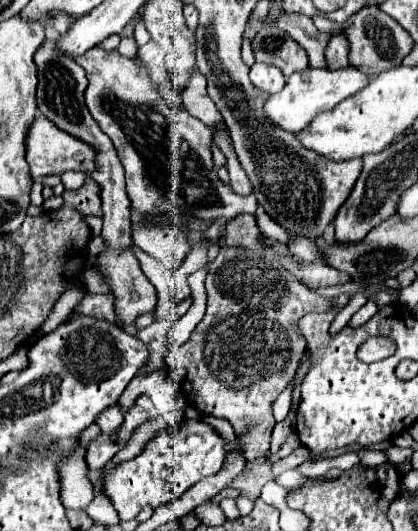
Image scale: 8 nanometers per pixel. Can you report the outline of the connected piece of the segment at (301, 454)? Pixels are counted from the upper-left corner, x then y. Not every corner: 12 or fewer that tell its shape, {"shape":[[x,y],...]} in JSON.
{"shape":[[301,445],[272,466],[275,477],[310,459]]}

